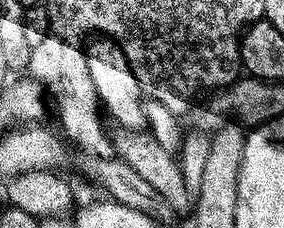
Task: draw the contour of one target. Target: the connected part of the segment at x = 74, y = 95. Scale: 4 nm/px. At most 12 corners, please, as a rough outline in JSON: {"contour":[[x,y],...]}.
{"contour":[[44,30],[26,70],[54,100],[85,155],[115,153],[106,138],[83,43]]}

